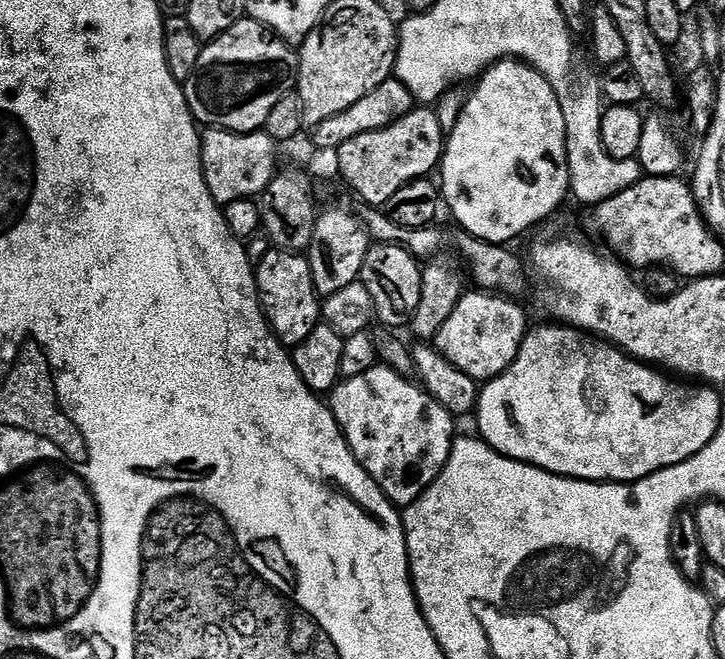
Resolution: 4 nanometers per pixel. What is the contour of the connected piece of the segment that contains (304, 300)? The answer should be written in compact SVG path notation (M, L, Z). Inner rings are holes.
M271 250L255 265L256 284L260 288L260 303L264 305L264 315L268 317L272 331L280 337L285 346L295 346L306 342L310 334L322 320L322 297L316 290L312 267L308 265L307 255L296 250Z

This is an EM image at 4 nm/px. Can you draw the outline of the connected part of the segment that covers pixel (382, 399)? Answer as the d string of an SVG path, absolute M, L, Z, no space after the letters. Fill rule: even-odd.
M375 366L356 377L341 379L330 393L330 407L348 439L356 460L378 482L378 486L393 504L413 504L424 489L429 488L440 476L440 471L452 456L452 446L457 439L457 421L415 379L387 366Z

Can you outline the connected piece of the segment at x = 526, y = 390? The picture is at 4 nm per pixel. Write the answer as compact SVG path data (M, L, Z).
M548 322L545 328L529 331L525 336L516 361L500 376L487 381L479 389L479 403L474 411L474 421L480 427L479 435L484 443L489 444L496 452L509 456L512 460L520 460L524 464L532 464L552 472L556 476L568 476L572 480L594 480L597 482L631 482L641 480L663 468L681 464L686 458L698 454L702 450L700 444L700 386L688 382L677 382L669 378L663 371L649 366L639 360L633 360L626 352L578 328L561 326L556 322Z

